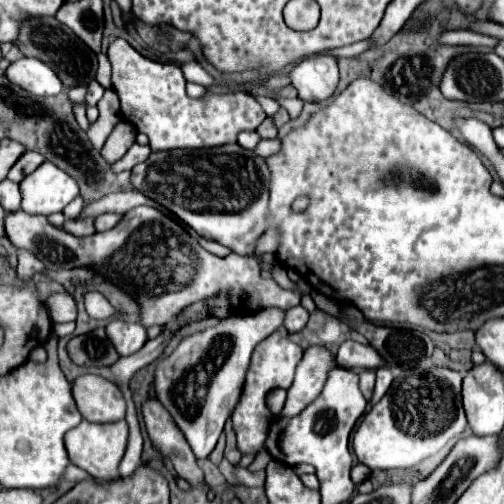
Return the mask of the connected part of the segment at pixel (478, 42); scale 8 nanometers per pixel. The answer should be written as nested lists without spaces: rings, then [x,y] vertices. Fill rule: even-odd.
[[[446,30],[438,34],[440,44],[468,44],[468,46],[496,46],[498,40],[478,34],[478,32],[470,32],[470,30]]]

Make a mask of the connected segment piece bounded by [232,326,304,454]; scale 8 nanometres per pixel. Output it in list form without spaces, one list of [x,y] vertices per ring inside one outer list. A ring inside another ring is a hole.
[[[280,326],[272,336],[262,340],[256,346],[256,352],[252,354],[252,364],[246,374],[244,390],[240,396],[240,402],[232,414],[232,426],[238,436],[238,448],[242,454],[254,454],[260,450],[260,446],[266,442],[268,426],[272,420],[272,412],[266,406],[266,394],[274,388],[290,388],[296,364],[302,358],[302,348],[290,340],[290,334]]]

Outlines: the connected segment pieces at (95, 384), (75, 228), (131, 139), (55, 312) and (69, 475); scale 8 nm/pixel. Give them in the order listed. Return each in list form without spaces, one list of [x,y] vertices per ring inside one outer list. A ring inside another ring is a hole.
[[[82,374],[72,384],[72,394],[84,420],[118,422],[126,414],[126,402],[120,388],[96,374]]]
[[[80,218],[80,220],[66,220],[64,222],[64,230],[72,232],[74,236],[90,236],[96,232],[94,228],[94,220],[96,218]]]
[[[120,120],[122,124],[116,124],[112,134],[108,136],[104,148],[102,148],[102,156],[114,164],[116,160],[120,160],[130,146],[136,142],[136,128],[132,124],[126,124],[126,120]]]
[[[52,294],[46,300],[46,306],[54,324],[76,320],[76,302],[70,294]]]
[[[70,464],[70,468],[66,470],[66,476],[64,476],[66,480],[70,480],[70,482],[82,482],[82,480],[92,480],[82,468],[78,468],[78,466],[74,466],[74,464]]]

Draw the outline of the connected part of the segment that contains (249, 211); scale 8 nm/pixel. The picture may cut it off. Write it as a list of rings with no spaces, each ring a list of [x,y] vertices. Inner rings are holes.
[[[238,144],[202,150],[152,152],[146,162],[132,168],[132,186],[160,206],[174,212],[202,238],[216,240],[236,254],[254,254],[258,236],[268,228],[268,180],[264,158]]]

